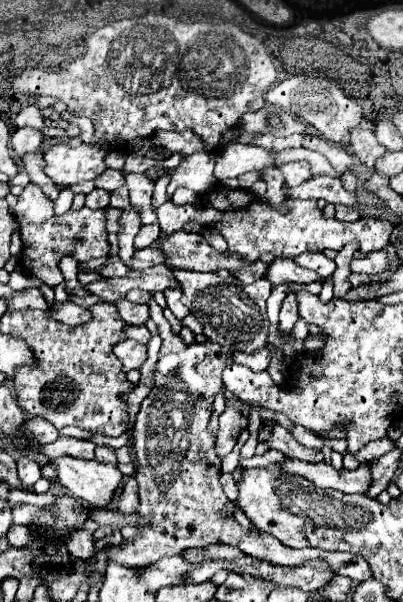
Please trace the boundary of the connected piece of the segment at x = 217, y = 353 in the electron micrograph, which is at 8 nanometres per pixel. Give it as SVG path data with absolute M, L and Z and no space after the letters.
M154 295L150 297L148 307L150 317L158 325L162 349L156 365L154 389L142 401L132 427L132 451L138 457L136 481L140 507L136 513L140 519L136 529L140 531L140 537L134 541L124 541L122 545L106 545L104 553L108 555L108 563L138 567L154 563L162 557L172 557L186 547L208 547L224 543L274 565L304 565L308 559L323 558L332 563L332 569L338 575L348 575L352 581L370 579L370 563L360 555L340 551L328 553L322 549L294 551L256 527L242 527L234 515L222 515L224 503L228 503L228 497L220 485L222 459L216 455L214 437L206 429L212 403L224 387L222 371L228 363L242 363L252 371L264 371L270 365L270 353L266 349L260 353L232 353L212 341L186 345L182 337L172 331L162 313L162 307L154 301Z

